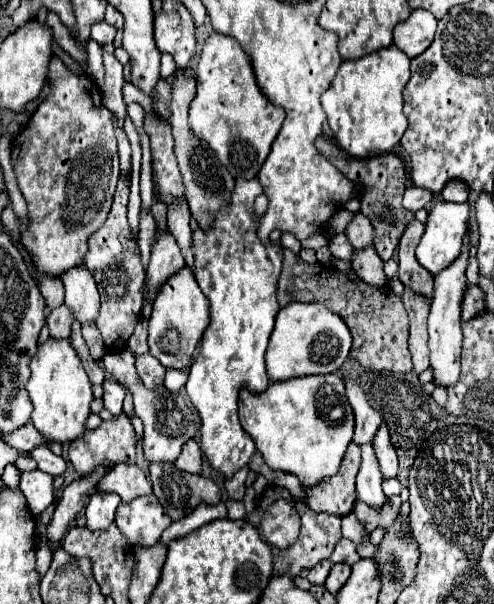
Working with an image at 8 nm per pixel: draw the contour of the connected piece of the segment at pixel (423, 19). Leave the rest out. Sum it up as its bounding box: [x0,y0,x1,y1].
[394,10,438,58]

